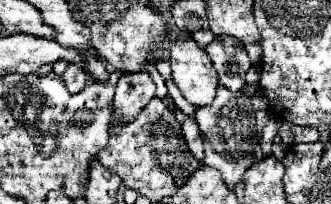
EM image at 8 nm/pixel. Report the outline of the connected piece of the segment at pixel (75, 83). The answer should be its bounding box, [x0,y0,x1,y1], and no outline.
[62,64,88,94]

